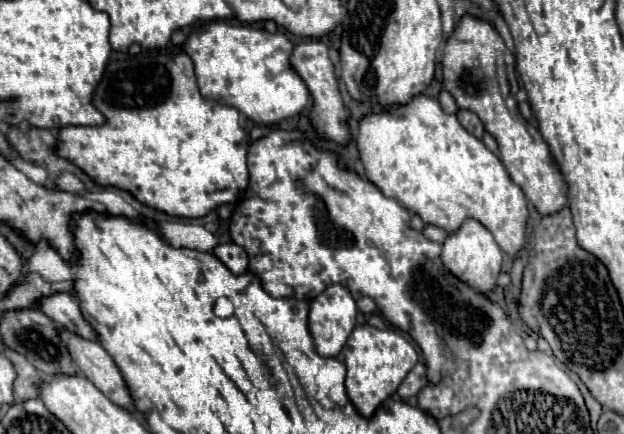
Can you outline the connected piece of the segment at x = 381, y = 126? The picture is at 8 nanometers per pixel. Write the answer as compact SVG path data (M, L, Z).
M416 95L408 105L392 107L388 113L374 113L360 121L360 133L356 139L360 161L364 163L366 177L380 187L386 197L396 197L410 213L422 217L424 223L436 225L446 233L456 233L466 219L480 221L496 239L500 249L510 257L516 257L526 243L528 227L528 203L518 185L508 177L502 161L472 133L468 133L456 119L446 115L434 97Z

